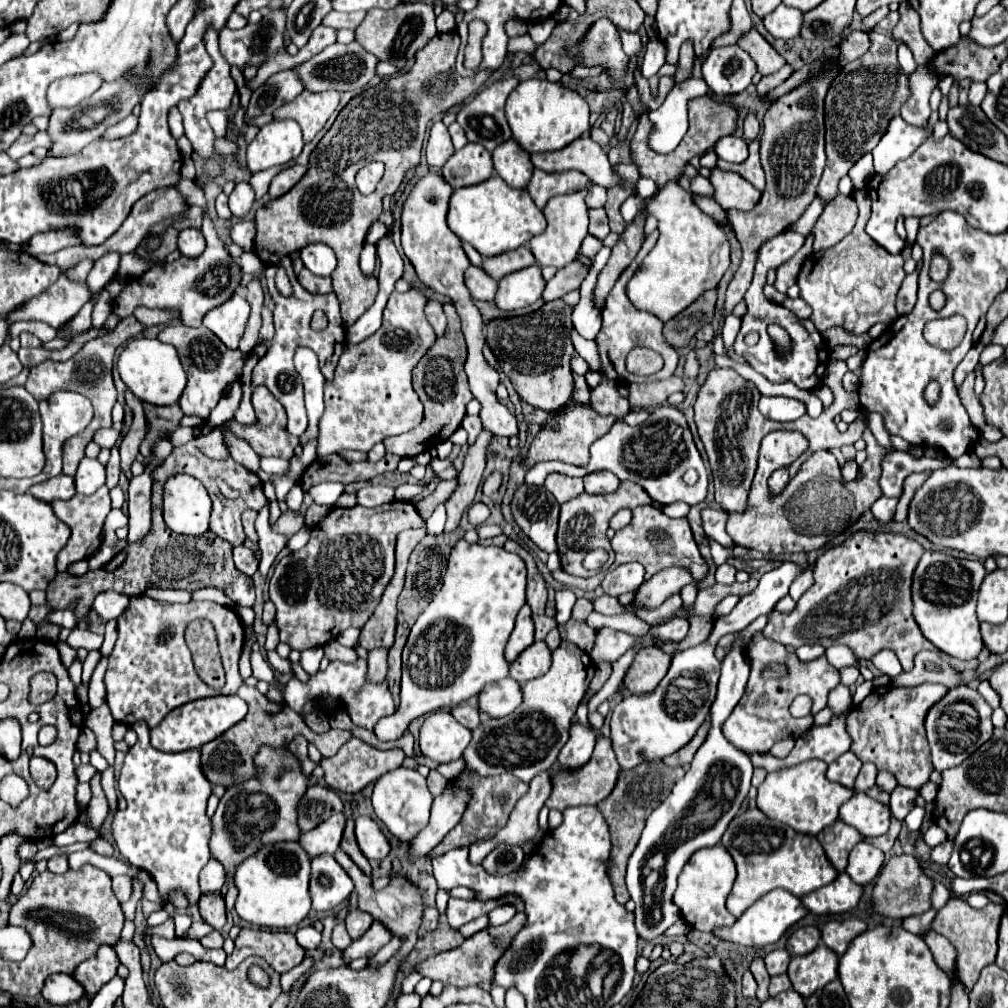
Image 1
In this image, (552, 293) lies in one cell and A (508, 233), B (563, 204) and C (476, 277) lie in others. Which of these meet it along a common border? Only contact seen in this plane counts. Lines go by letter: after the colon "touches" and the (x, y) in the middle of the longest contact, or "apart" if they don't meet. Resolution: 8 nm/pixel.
A: apart
B: touches (567, 264)
C: apart

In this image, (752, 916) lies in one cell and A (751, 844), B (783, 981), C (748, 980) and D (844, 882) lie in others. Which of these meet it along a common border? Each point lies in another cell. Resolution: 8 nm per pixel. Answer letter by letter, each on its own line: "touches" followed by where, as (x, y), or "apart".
A: touches (766, 893)
B: apart
C: apart
D: touches (804, 905)

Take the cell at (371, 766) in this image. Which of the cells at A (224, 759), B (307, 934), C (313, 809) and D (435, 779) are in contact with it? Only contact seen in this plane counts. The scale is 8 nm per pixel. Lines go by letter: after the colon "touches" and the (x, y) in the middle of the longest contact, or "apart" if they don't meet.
A: touches (339, 748)
B: apart
C: touches (331, 788)
D: apart

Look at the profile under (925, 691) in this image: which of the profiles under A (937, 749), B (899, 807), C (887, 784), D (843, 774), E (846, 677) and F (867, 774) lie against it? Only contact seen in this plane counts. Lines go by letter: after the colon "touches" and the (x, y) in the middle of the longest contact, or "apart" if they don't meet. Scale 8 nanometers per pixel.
A: touches (926, 733)
B: touches (909, 787)
C: touches (892, 774)
D: touches (856, 755)
E: apart
F: touches (873, 763)

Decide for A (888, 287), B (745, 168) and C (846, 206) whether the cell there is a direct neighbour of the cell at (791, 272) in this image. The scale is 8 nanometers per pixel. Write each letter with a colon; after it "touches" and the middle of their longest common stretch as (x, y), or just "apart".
A: touches (801, 267)
B: apart
C: touches (813, 241)

